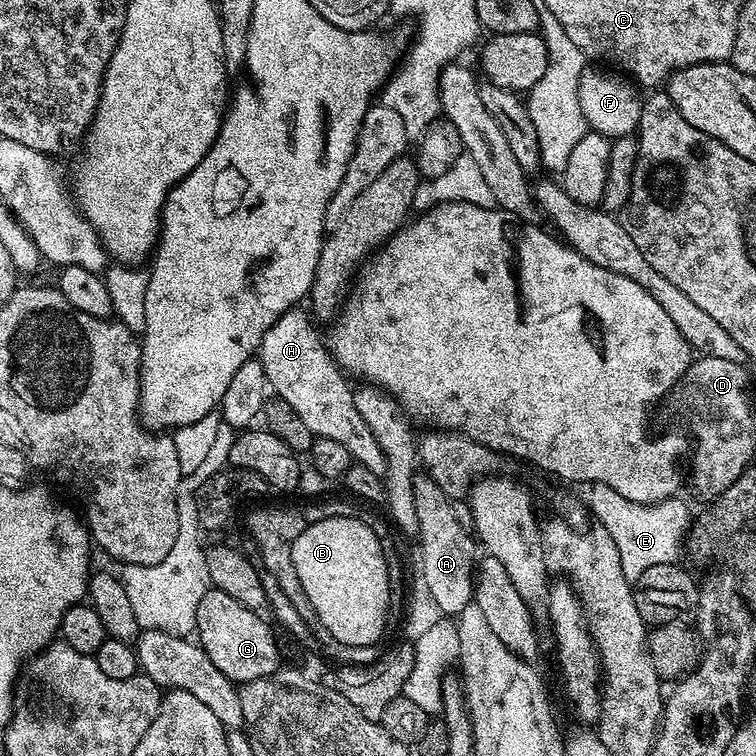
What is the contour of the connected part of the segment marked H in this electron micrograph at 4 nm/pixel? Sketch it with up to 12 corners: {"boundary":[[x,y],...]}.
{"boundary":[[300,310],[258,349],[267,387],[313,437],[384,478],[353,385]]}

